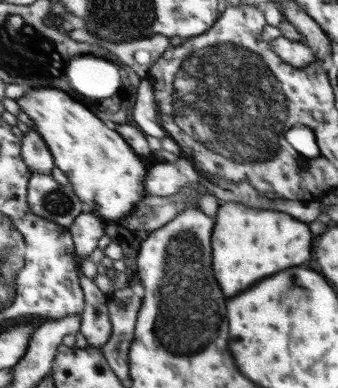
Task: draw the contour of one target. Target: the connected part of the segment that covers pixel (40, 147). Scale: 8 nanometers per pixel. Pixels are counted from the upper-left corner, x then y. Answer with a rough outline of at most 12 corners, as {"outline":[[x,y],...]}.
{"outline":[[31,129],[23,136],[21,155],[32,173],[51,174],[53,156]]}

